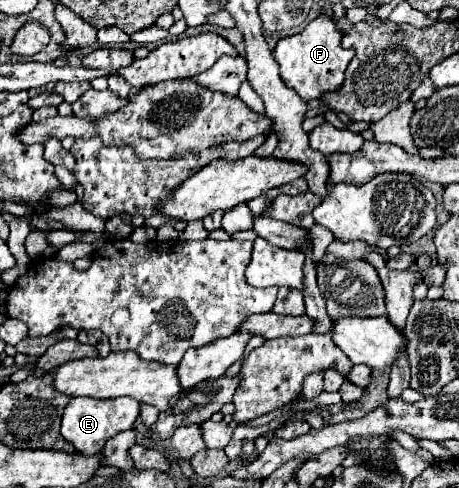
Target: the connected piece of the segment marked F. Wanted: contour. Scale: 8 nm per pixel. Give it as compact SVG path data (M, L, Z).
M329 16L315 18L303 32L295 36L281 38L273 56L279 64L281 78L285 86L293 88L305 102L321 100L327 92L337 92L345 82L345 68L353 60L353 50L341 46L341 32L335 28L335 22Z

